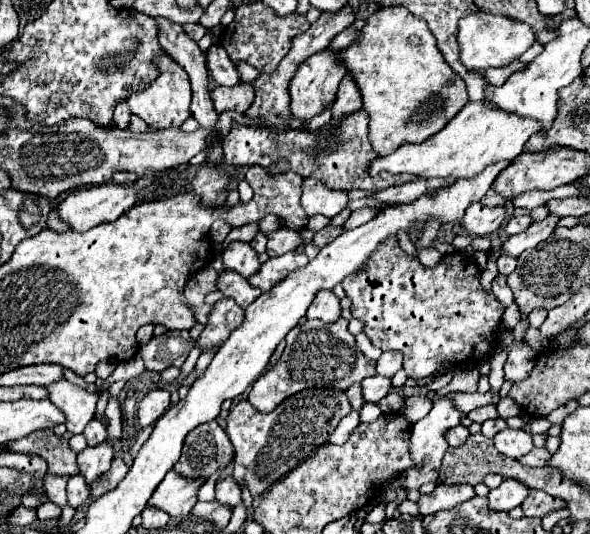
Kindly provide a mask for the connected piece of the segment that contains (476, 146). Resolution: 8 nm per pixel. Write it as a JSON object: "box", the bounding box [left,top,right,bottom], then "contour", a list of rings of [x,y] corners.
{"box":[368,100,542,180],"contour":[[[482,100],[468,102],[438,134],[430,136],[420,144],[402,144],[398,150],[394,150],[394,154],[372,160],[368,166],[368,174],[376,176],[386,170],[390,174],[412,174],[424,180],[478,176],[488,164],[500,160],[514,160],[522,152],[526,140],[540,128],[542,126],[536,120],[496,110],[494,106],[484,104]]]}

